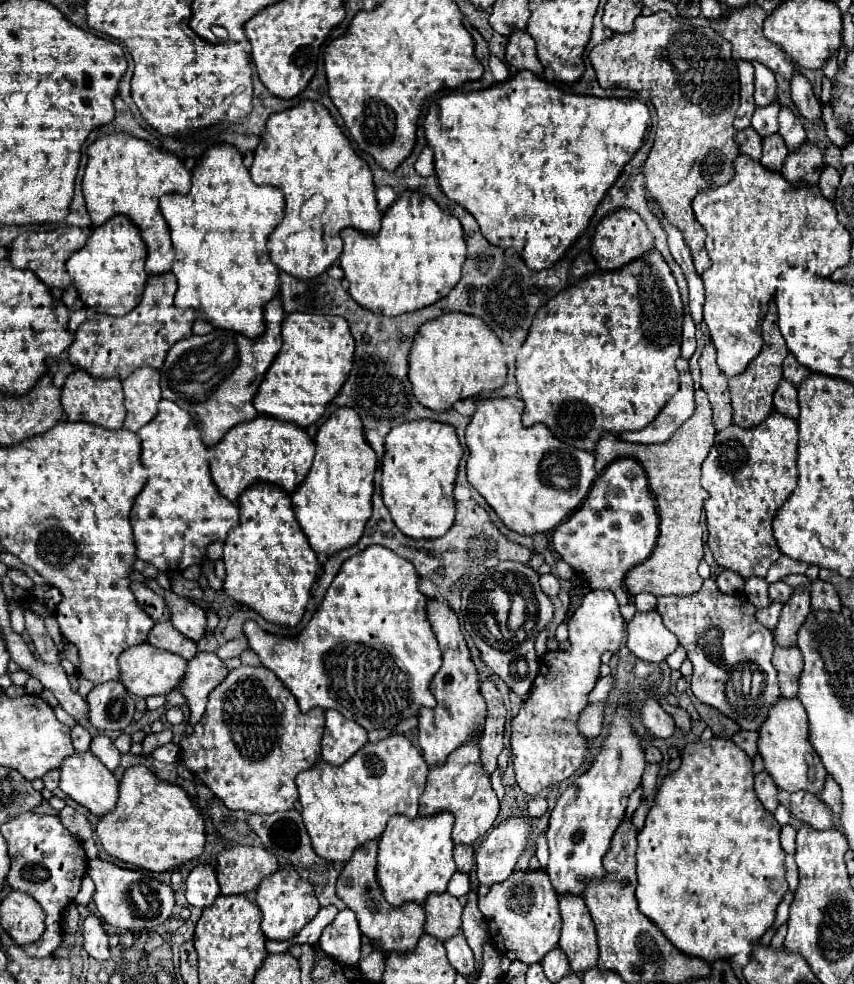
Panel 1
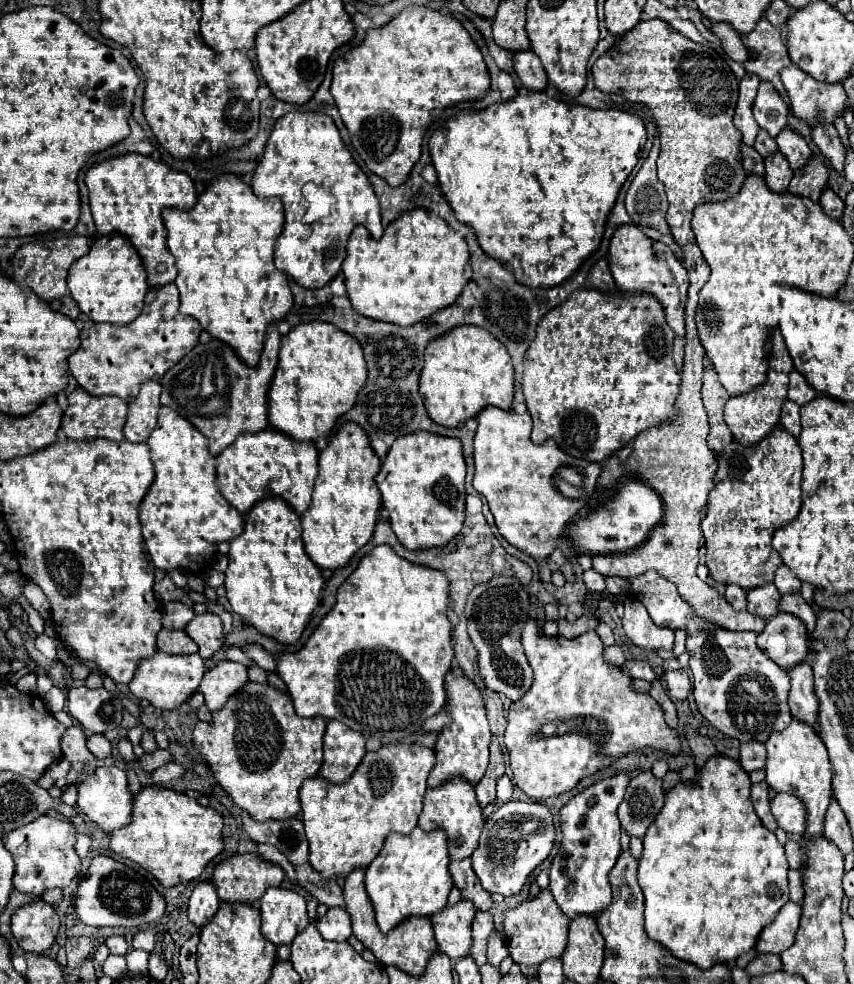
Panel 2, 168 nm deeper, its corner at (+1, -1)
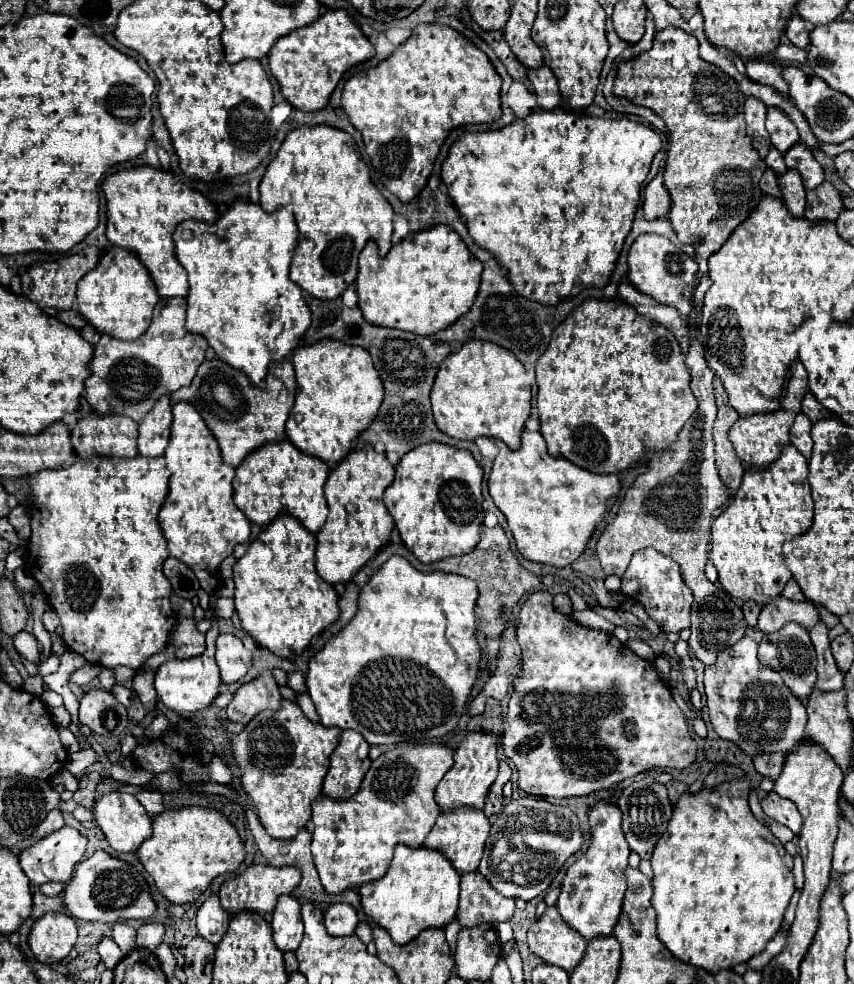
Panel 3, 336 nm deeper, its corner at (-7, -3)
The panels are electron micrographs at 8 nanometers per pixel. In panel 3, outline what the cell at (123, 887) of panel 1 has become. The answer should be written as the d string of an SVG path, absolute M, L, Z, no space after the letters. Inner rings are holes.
M97 850L91 858L83 860L77 866L73 878L65 884L63 902L75 918L89 922L105 922L105 924L119 924L129 920L145 922L157 910L145 878L131 864L113 858L103 850Z

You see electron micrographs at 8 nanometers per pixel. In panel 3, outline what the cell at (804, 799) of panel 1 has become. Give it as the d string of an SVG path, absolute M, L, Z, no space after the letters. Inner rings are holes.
M769 792L769 796L761 800L761 806L769 818L791 828L793 834L799 834L803 820L801 820L801 814L797 812L797 806L791 800L785 800L785 798L777 796L775 792Z

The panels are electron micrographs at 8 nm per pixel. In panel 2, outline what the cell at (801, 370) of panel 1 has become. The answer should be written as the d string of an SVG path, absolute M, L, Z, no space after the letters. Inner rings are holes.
M793 370L791 372L791 382L789 382L789 396L787 398L791 402L799 404L799 406L805 406L805 404L809 404L811 400L817 398L817 392L813 388L809 388L805 378L797 370Z

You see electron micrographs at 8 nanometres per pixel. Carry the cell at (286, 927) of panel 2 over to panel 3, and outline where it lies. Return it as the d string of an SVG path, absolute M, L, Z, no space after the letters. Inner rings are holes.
M285 894L281 896L281 900L277 900L271 928L279 950L295 952L299 948L303 938L303 920L301 920L301 902L295 896Z

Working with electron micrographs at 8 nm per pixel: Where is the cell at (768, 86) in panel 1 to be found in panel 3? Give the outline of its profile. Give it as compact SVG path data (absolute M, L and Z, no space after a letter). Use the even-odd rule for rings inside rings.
M767 108L767 132L771 136L771 144L783 154L799 142L797 126L789 116L785 116L785 112L777 112L777 108Z

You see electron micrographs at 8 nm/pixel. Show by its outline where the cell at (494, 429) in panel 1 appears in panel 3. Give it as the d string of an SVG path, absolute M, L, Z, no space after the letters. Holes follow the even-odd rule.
M527 428L521 434L521 446L517 450L507 448L503 440L495 440L495 444L499 448L499 454L493 460L493 470L489 476L489 494L495 506L505 514L519 552L527 560L533 560L539 564L551 564L557 568L563 568L575 562L579 554L585 550L591 532L601 524L601 520L607 514L605 500L609 496L619 494L619 476L617 474L601 476L589 470L581 470L561 456L557 458L549 456L541 432L531 432Z

